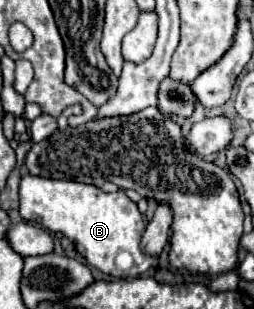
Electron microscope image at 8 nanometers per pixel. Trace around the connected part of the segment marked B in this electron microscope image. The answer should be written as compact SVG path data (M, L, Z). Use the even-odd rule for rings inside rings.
M24 175L20 179L20 215L24 221L42 225L52 233L60 231L62 235L66 235L74 243L76 251L88 261L88 265L112 277L138 277L152 265L158 265L156 257L144 255L138 247L146 223L136 203L130 201L124 191L104 193L100 187L78 181L56 181ZM120 251L130 251L130 255L134 257L134 265L128 271L130 275L126 275L124 271L118 273L114 265L114 259Z

